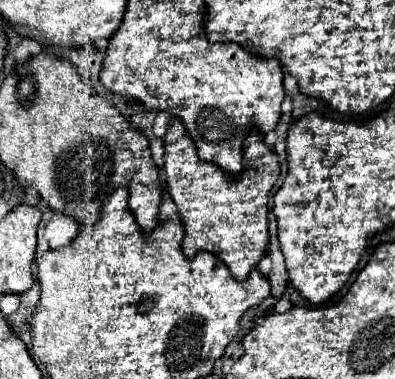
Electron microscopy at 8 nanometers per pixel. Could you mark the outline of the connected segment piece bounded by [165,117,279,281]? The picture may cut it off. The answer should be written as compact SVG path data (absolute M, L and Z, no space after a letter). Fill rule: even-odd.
M173 117L171 125L169 125L169 131L165 135L165 177L167 177L167 191L177 205L179 219L181 219L183 229L185 229L183 255L187 259L193 259L199 251L215 253L217 257L223 259L223 263L229 267L231 275L237 281L247 279L249 273L263 259L263 255L267 253L267 247L269 247L269 229L267 229L269 209L267 209L267 201L269 201L271 189L275 187L275 183L279 179L277 153L263 143L263 135L255 133L255 129L253 129L245 137L245 141L243 141L243 171L241 171L239 177L235 177L235 175L229 175L229 173L221 171L213 163L203 163L197 157L195 143L187 135L183 123L177 117Z

